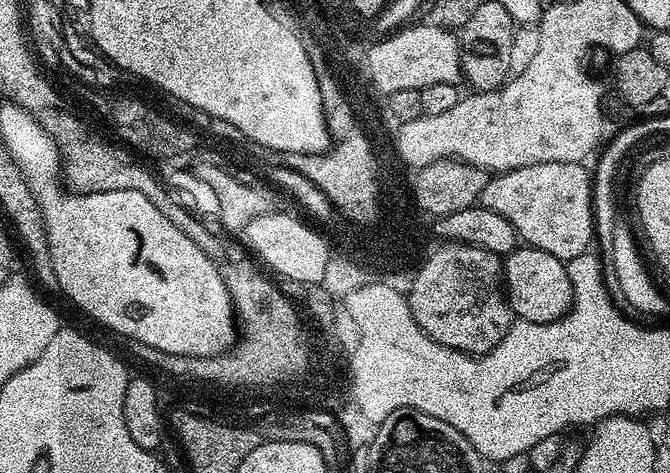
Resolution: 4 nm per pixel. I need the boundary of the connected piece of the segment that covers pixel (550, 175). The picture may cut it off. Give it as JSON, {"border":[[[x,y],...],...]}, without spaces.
{"border":[[[542,162],[534,166],[522,166],[509,172],[493,175],[482,190],[479,207],[494,210],[494,214],[502,214],[514,226],[525,245],[546,250],[546,254],[554,254],[554,258],[565,262],[578,258],[578,254],[589,251],[592,240],[593,209],[593,177],[584,169],[583,163]]]}

